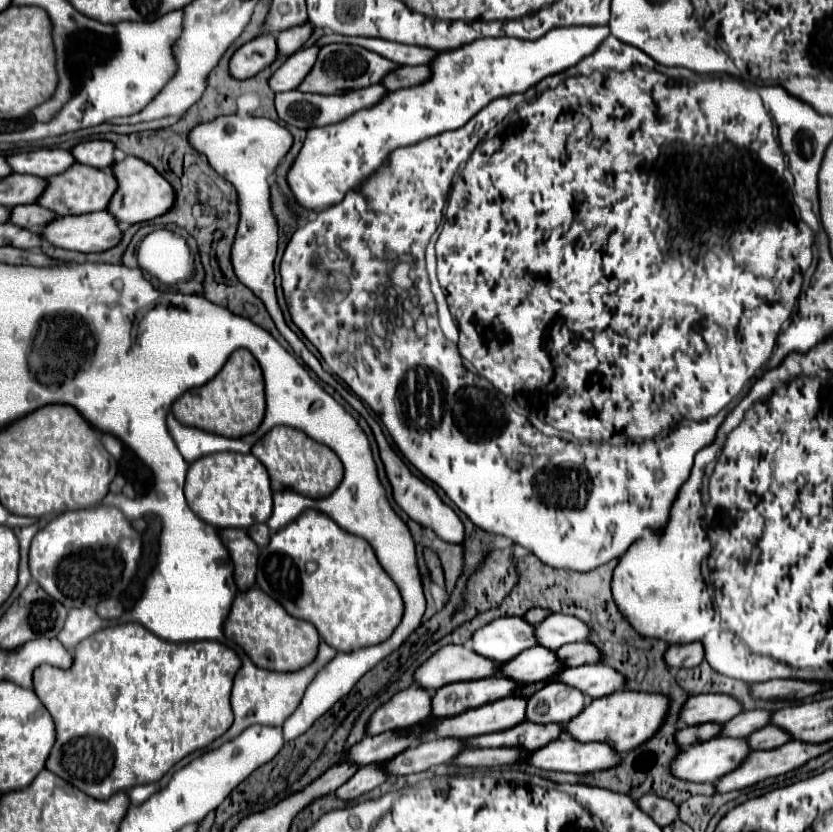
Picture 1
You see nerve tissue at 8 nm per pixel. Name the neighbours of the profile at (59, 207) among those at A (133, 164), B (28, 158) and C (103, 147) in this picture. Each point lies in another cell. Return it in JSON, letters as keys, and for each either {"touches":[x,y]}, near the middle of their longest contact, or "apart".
{"A":{"touches":[115,187]},"B":{"touches":[61,171]},"C":{"touches":[92,165]}}

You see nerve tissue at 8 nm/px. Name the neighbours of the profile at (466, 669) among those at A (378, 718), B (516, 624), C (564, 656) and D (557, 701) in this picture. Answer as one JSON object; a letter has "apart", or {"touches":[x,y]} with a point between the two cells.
{"A":{"touches":[423,688]},"B":{"touches":[484,656]},"C":"apart","D":"apart"}

